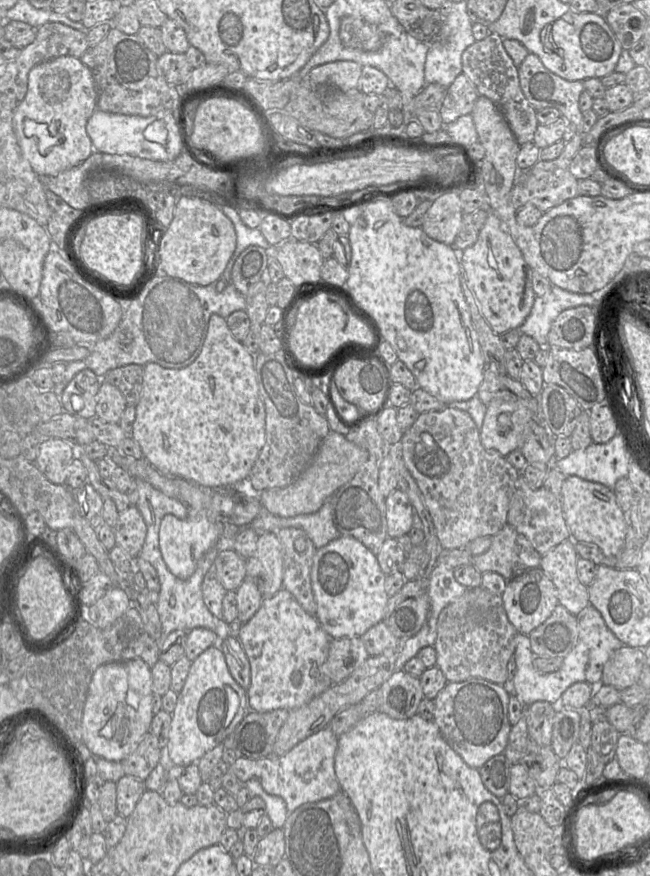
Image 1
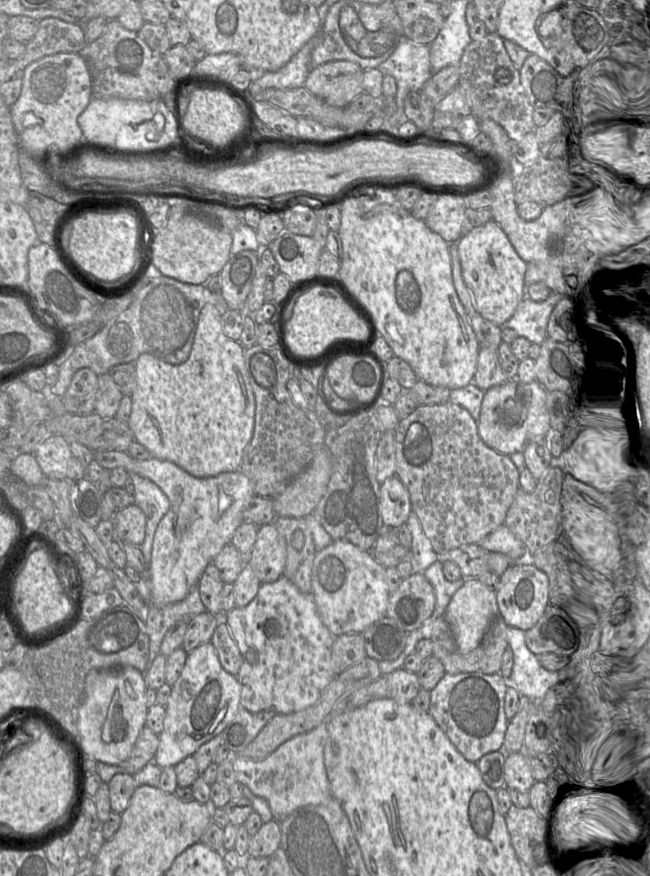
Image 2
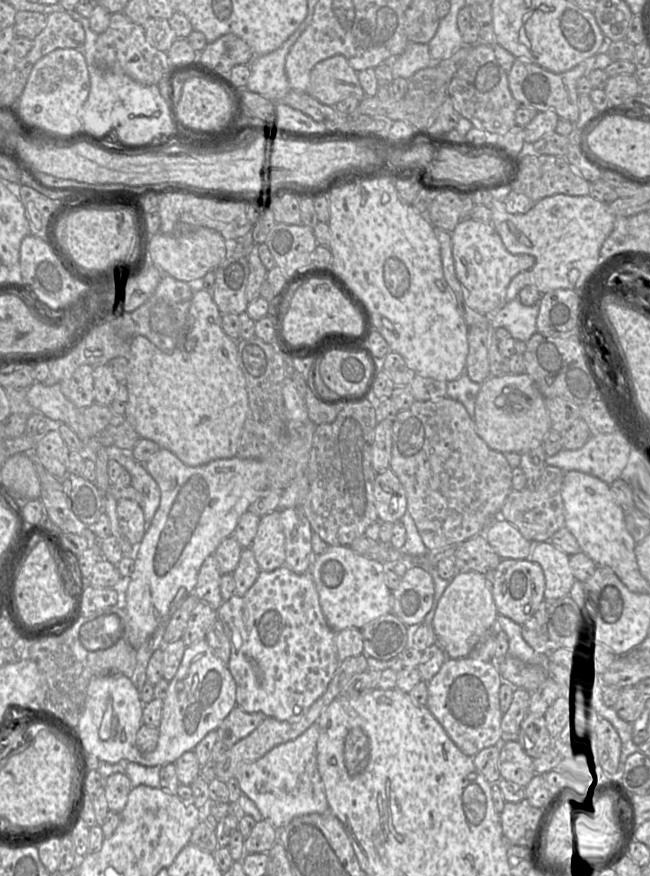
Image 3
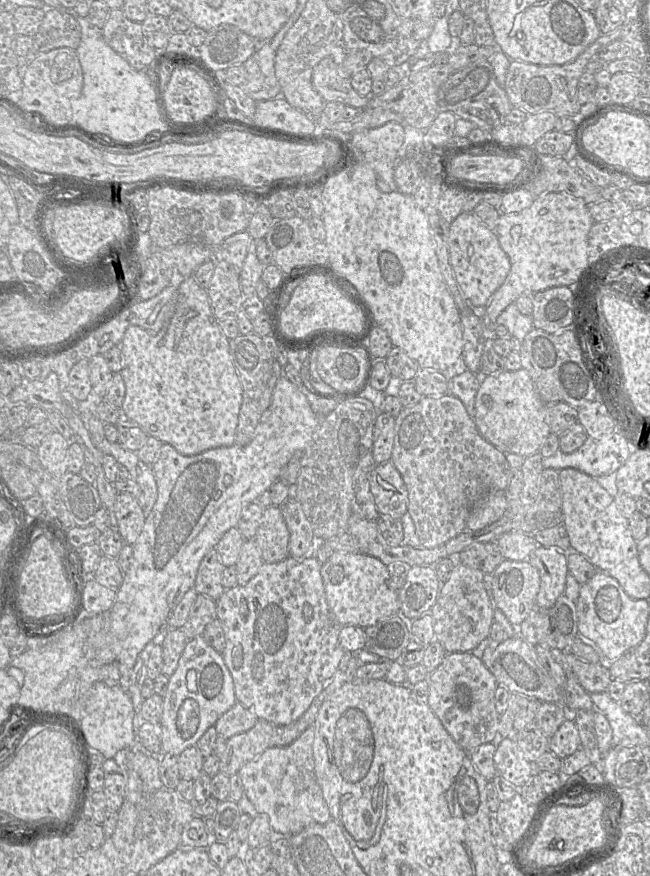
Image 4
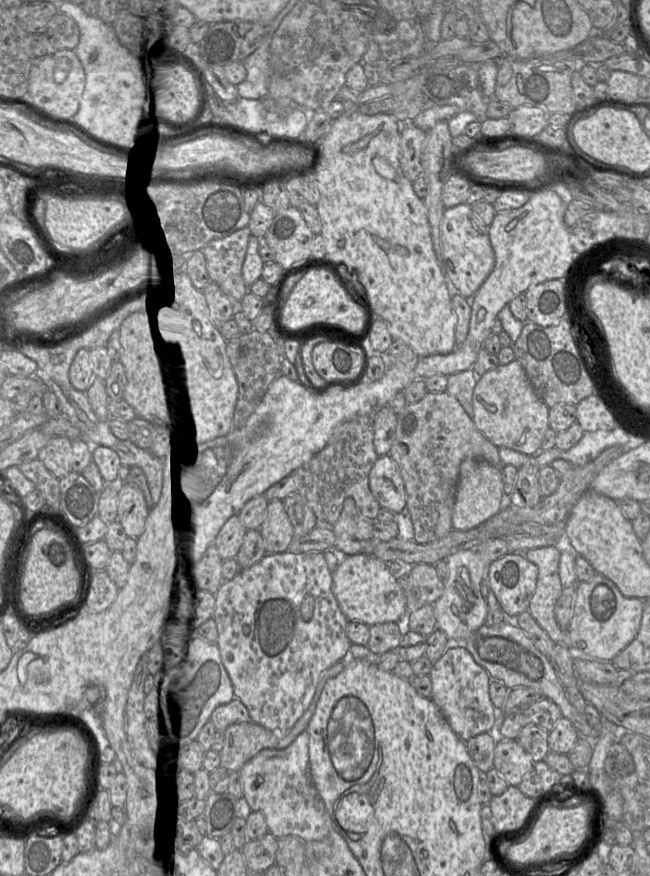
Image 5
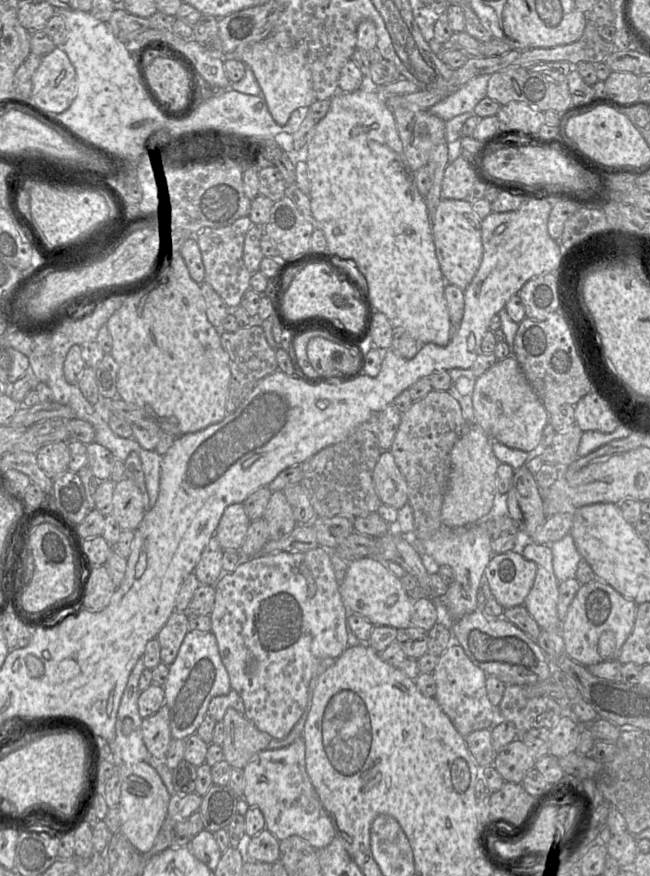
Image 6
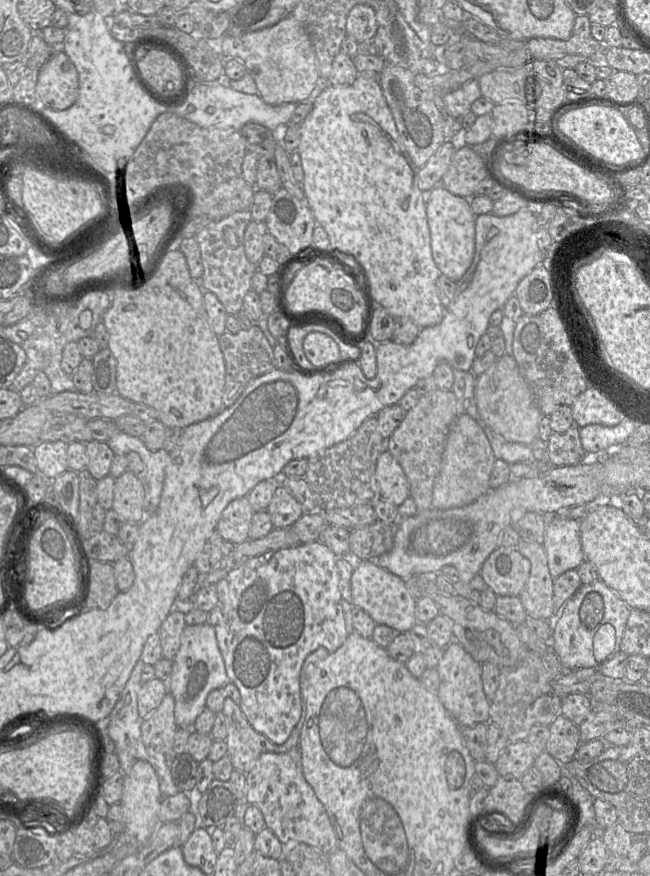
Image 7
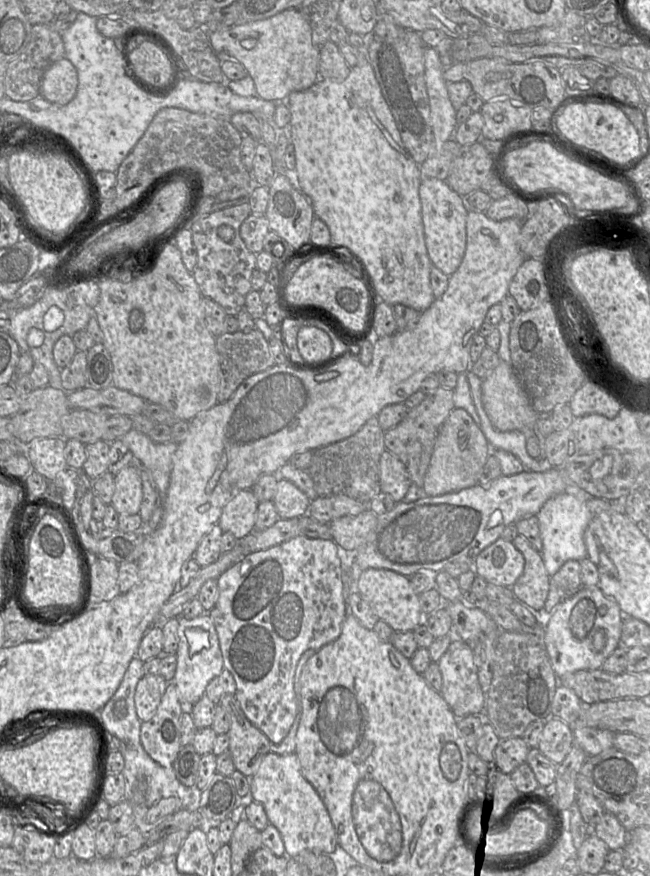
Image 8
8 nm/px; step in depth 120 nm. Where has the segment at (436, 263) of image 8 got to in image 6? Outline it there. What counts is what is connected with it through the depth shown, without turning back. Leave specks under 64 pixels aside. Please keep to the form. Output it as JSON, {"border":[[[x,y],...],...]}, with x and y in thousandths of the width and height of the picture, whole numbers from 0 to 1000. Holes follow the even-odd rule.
{"border":[[[678,227],[663,257],[671,293],[686,322],[717,330],[742,298],[740,251],[718,228]]]}

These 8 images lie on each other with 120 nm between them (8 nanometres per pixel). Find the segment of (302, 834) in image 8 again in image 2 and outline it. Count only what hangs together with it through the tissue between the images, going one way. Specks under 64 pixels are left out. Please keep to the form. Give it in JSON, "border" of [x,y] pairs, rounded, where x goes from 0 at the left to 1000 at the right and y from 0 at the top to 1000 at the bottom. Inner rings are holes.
{"border":[[[497,824],[482,833],[442,845],[405,868],[363,864],[358,870],[363,892],[383,898],[392,909],[406,911],[422,936],[429,938],[460,922],[497,918],[512,910],[498,870],[498,853],[503,846],[503,824]]]}

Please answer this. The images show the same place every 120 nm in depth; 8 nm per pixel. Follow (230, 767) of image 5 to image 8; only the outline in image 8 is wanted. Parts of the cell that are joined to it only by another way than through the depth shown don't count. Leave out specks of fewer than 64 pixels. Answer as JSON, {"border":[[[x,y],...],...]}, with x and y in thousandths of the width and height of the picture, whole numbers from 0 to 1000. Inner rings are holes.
{"border":[[[348,792],[338,797],[337,805],[340,805],[348,813],[354,816],[354,831],[351,834],[352,841],[352,858],[357,864],[362,878],[371,881],[378,887],[388,887],[395,880],[400,869],[411,860],[425,860],[428,862],[443,862],[454,858],[455,853],[455,838],[460,829],[460,824],[465,816],[465,801],[455,799],[457,814],[451,828],[445,833],[440,841],[428,849],[418,848],[398,832],[389,829],[378,820],[368,801],[365,800],[362,792]]]}

